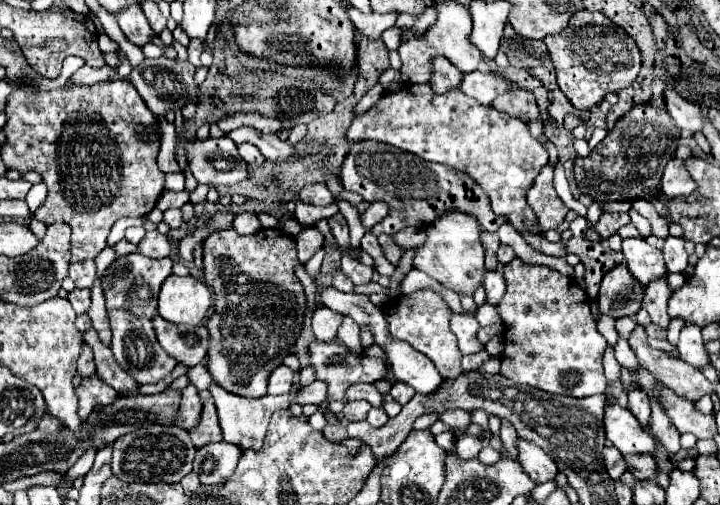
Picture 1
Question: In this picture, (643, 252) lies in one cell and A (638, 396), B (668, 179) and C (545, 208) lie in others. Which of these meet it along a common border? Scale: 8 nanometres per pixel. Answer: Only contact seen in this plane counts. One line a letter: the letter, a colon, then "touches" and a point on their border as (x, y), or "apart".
A: apart
B: apart
C: apart

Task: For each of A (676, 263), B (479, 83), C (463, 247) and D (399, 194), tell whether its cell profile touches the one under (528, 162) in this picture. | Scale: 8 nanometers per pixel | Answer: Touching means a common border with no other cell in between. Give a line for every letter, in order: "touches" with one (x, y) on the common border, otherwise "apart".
A: apart
B: touches (472, 98)
C: apart
D: touches (466, 174)

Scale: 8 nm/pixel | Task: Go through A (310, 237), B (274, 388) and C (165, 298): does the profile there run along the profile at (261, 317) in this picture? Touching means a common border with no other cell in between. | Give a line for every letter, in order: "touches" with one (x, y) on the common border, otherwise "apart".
A: touches (296, 249)
B: touches (269, 376)
C: touches (208, 287)

